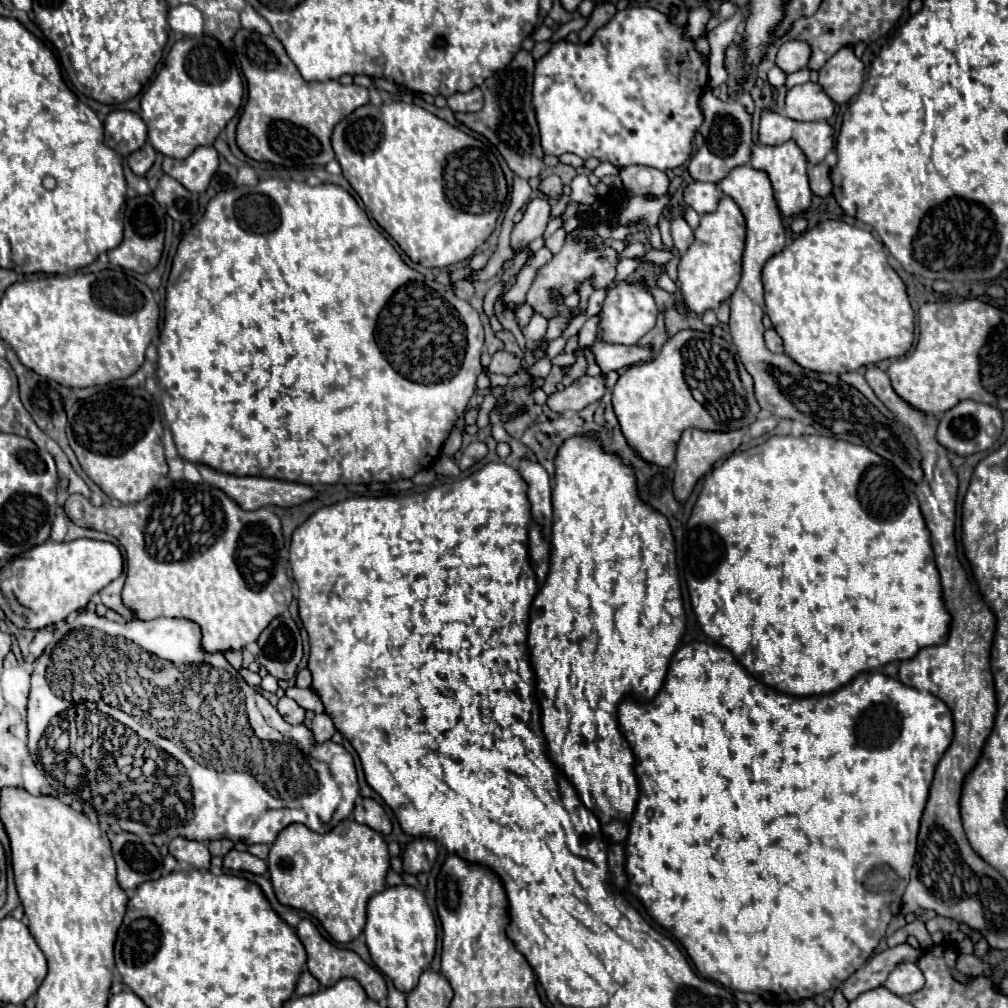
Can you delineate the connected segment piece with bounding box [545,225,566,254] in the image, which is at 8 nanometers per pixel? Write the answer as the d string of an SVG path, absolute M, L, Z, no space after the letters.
M565 225L560 227L551 237L545 240L545 246L552 252L552 254L558 253L563 244L565 238Z

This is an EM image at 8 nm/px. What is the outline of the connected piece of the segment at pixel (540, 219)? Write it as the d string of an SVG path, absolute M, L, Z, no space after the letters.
M536 198L528 204L524 218L514 226L512 230L512 238L510 238L510 246L514 250L514 254L520 254L522 250L528 248L528 244L536 238L542 236L546 224L548 224L548 216L550 216L550 204L546 198Z

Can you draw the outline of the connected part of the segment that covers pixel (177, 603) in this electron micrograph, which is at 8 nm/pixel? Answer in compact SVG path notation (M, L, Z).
M176 482L168 492L158 492L154 490L144 502L138 504L130 504L130 506L94 506L90 504L82 494L72 494L68 496L68 500L64 502L64 510L66 514L84 528L96 528L100 532L106 532L110 536L114 536L126 550L126 558L128 558L128 576L126 576L126 584L124 584L124 592L122 592L122 602L126 608L130 608L134 612L134 618L138 620L154 620L160 616L166 618L188 618L196 624L200 624L202 628L202 650L206 654L224 654L228 650L242 650L246 644L252 644L260 638L260 634L264 632L264 628L278 618L282 612L288 610L290 602L292 602L292 584L290 584L290 576L288 576L288 568L286 568L286 560L282 558L282 548L284 548L284 540L282 540L282 530L280 530L280 518L270 510L270 508L260 508L260 510L242 510L232 498L228 498L220 488L210 486L210 484L190 484L190 482Z

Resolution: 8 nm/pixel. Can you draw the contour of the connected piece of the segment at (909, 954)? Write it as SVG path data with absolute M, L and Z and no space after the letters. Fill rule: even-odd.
M908 942L898 944L894 948L886 948L884 952L872 956L860 970L856 970L856 974L852 974L852 978L844 982L844 988L842 988L844 998L854 1000L862 992L882 986L894 966L898 966L900 962L918 962L920 956L922 956L922 950L912 948Z

